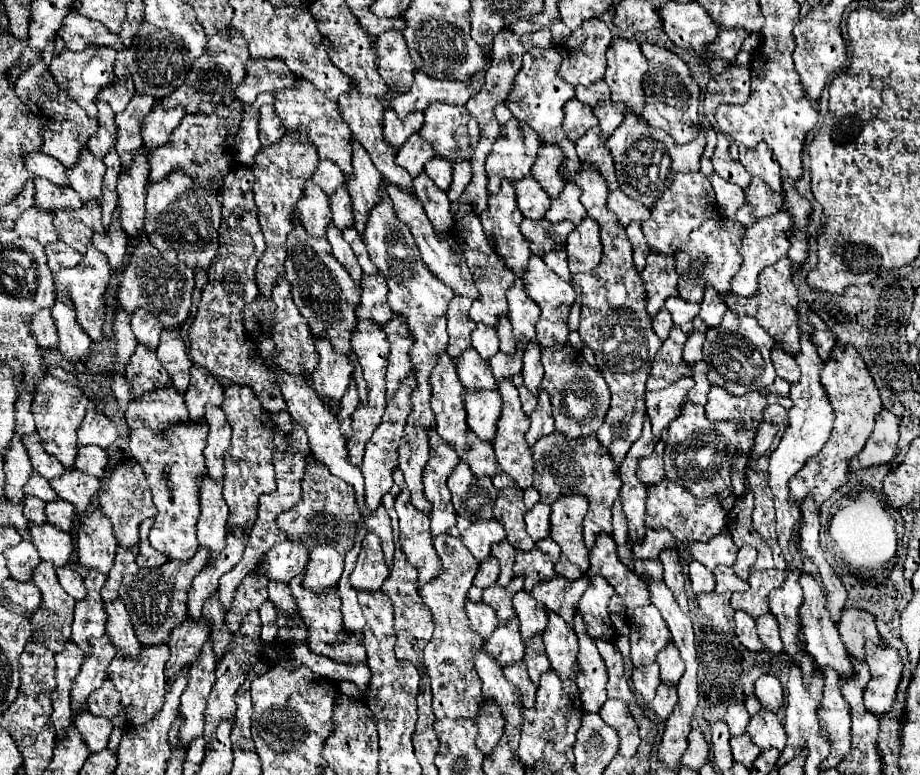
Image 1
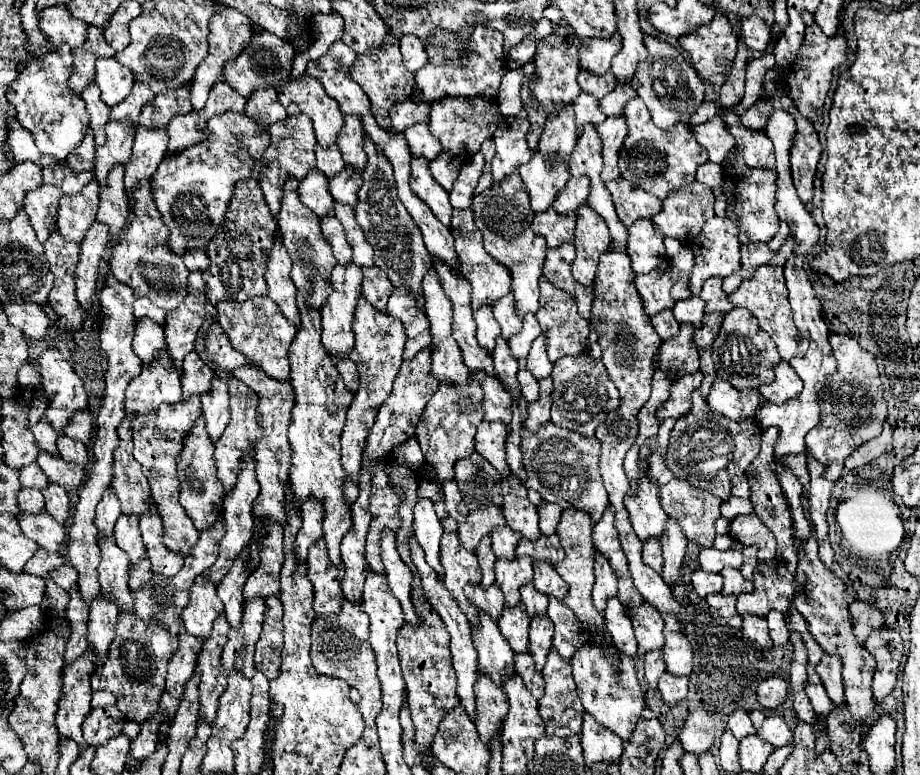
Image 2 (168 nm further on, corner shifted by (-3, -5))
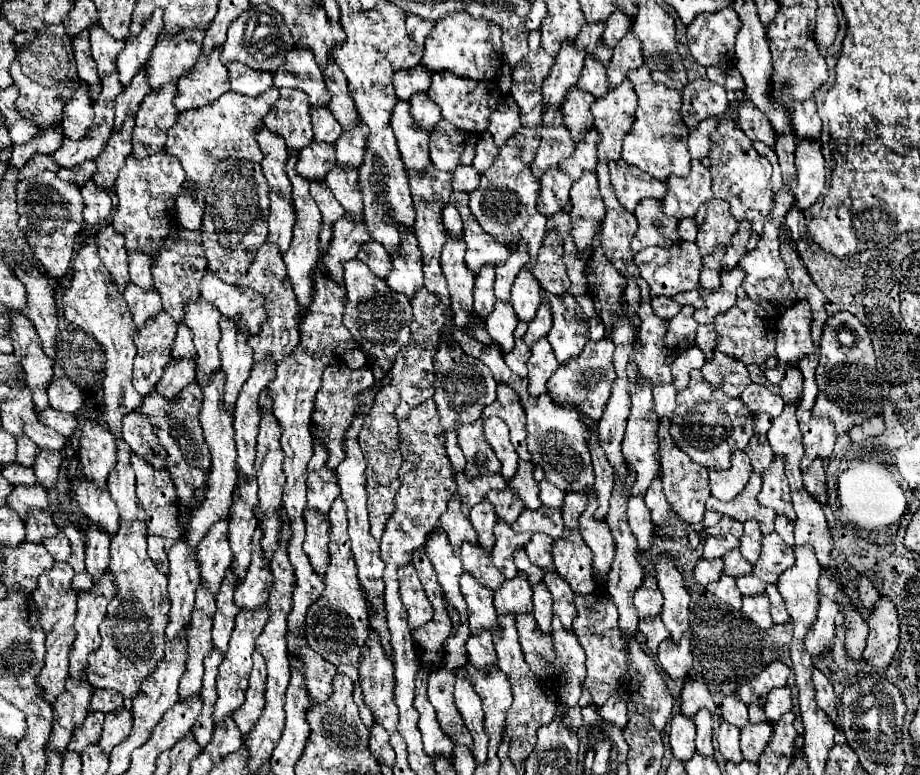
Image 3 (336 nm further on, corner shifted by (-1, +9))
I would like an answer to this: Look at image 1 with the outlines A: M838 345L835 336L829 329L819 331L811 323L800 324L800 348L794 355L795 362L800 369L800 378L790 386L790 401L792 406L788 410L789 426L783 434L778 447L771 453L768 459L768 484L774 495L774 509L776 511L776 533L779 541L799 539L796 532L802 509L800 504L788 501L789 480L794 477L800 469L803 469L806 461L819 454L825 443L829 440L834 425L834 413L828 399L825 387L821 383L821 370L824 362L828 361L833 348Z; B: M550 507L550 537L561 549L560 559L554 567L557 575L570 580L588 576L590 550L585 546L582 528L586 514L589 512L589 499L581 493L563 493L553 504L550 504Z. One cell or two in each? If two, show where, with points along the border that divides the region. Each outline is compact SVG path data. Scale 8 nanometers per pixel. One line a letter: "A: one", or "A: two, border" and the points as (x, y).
A: two, border (815, 328), (810, 333), (810, 338), (824, 361)
B: one

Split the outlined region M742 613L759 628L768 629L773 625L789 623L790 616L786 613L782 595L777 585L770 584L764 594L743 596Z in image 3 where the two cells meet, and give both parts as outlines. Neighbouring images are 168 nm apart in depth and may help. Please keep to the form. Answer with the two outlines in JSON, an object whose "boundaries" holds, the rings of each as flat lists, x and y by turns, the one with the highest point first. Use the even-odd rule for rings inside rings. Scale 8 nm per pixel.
{"boundaries":[[[770,584,766,587,765,594,770,599,770,614,773,621,773,625,781,625,789,623,790,616,786,613,786,608,783,605,782,595,779,595,777,585]],[[765,593,756,596,743,596,742,613,759,628,768,629,773,626,770,608,770,599]]]}

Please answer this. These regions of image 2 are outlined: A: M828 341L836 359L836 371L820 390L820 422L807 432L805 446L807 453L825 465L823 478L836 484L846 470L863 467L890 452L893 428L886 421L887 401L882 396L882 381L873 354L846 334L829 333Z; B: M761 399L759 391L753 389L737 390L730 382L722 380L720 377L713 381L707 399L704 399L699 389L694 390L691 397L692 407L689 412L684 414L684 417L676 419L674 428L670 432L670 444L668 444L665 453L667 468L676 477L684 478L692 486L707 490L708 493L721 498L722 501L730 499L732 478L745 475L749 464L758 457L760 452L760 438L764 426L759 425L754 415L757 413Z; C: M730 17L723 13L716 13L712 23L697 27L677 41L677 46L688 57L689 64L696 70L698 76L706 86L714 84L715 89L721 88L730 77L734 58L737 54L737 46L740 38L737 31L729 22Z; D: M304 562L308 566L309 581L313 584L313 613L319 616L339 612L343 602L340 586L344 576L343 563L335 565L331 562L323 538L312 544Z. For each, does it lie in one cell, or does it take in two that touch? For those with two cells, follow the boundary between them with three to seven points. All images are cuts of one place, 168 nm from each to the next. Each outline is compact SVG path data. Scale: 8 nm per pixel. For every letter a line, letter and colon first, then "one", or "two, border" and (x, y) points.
A: two, border (886, 422), (882, 425), (876, 437), (864, 441), (844, 461), (846, 469)
B: two, border (707, 399), (706, 402), (710, 408), (736, 421), (740, 421), (746, 415), (753, 416)
C: one
D: one

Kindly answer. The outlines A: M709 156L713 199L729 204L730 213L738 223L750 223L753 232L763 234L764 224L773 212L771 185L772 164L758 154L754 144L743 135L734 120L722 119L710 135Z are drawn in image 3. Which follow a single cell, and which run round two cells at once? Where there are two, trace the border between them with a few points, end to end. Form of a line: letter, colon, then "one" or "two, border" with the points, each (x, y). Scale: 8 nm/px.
A: one

